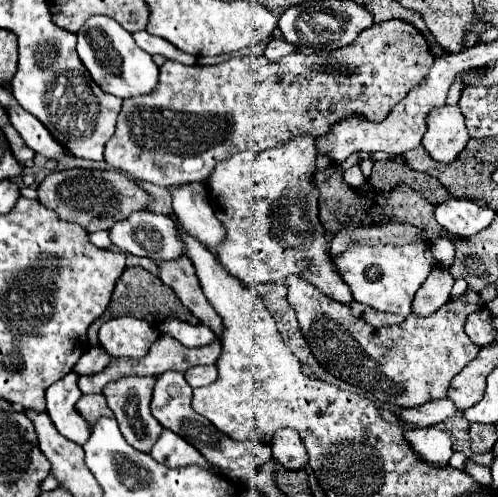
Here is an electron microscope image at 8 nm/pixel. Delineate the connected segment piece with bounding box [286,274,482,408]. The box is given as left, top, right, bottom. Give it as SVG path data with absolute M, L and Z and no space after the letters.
M288 276L288 302L296 310L302 334L312 348L316 360L336 378L342 378L378 398L384 404L414 408L428 400L446 398L450 380L478 354L478 346L470 344L464 332L468 314L482 308L478 294L462 294L428 316L410 314L402 324L388 328L372 328L364 320L352 316L350 308L326 298L304 276Z

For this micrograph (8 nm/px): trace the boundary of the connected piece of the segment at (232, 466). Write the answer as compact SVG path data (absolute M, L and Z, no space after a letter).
M162 372L160 376L156 376L152 402L150 402L152 416L164 428L180 434L186 442L190 442L198 452L202 452L202 456L210 464L218 466L228 478L248 480L260 464L264 464L272 458L268 444L258 444L258 442L250 442L250 440L248 442L234 442L228 436L224 436L222 432L218 432L204 416L200 416L198 412L192 410L190 400L192 400L192 388L184 380L184 374L180 374L180 372Z

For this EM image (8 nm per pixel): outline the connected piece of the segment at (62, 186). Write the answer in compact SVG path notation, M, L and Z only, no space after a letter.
M72 168L66 172L48 174L36 188L38 202L54 210L62 220L80 224L86 232L108 230L116 220L124 220L134 210L144 210L148 204L148 194L140 190L124 174L112 170L84 170Z

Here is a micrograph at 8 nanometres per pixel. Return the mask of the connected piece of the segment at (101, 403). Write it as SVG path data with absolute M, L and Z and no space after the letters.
M84 394L78 400L78 412L82 412L82 416L86 416L90 424L94 424L98 416L112 416L106 398L102 394Z

